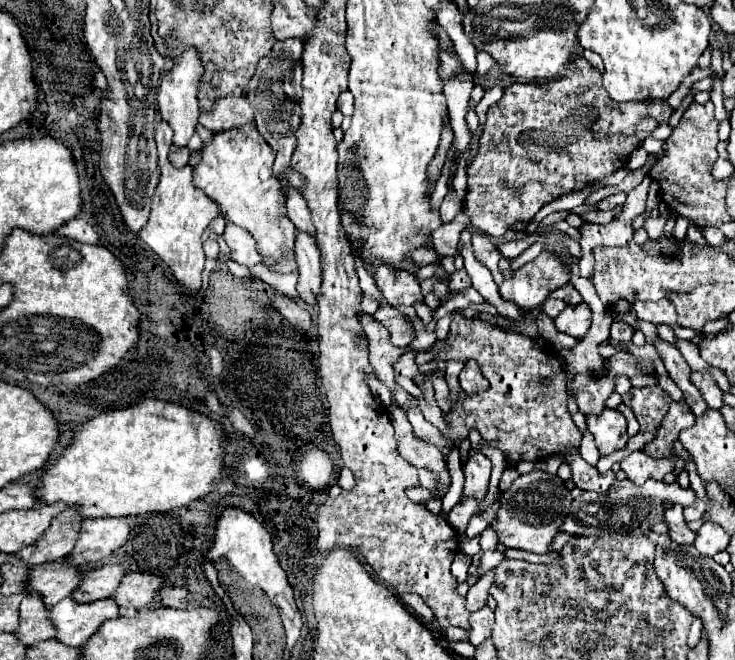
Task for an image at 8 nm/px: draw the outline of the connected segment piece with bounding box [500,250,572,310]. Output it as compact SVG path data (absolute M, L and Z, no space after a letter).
M540 252L540 256L522 268L514 270L512 276L500 284L500 292L506 300L514 300L522 308L536 308L556 288L568 284L572 270L568 258L558 252Z

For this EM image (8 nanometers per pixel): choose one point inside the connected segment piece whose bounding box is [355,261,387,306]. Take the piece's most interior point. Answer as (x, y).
(367, 284)

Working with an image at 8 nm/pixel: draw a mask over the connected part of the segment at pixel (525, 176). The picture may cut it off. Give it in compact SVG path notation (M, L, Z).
M576 56L566 66L562 78L550 82L512 84L506 88L504 98L488 108L478 152L468 166L468 188L462 210L470 216L472 226L490 238L518 232L512 226L532 220L544 204L566 192L582 190L594 180L626 166L632 150L648 138L656 126L658 122L646 114L644 102L634 104L610 100L602 86L600 72L592 68L584 56Z

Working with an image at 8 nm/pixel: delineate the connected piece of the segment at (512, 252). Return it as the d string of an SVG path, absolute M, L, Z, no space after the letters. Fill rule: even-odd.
M533 233L525 238L516 239L504 244L498 245L498 250L500 250L501 256L505 258L516 258L523 251L534 244L538 239L538 234Z

